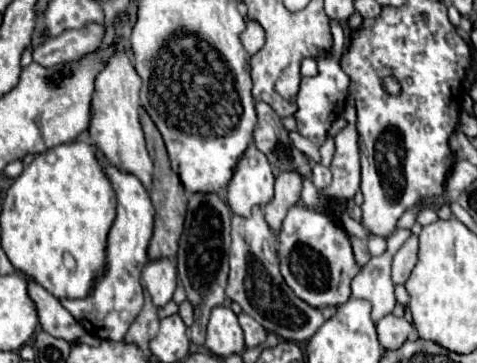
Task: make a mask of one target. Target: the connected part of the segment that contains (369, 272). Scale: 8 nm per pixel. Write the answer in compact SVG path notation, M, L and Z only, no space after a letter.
M397 230L387 238L387 250L381 256L371 258L361 272L351 282L351 296L365 298L373 304L371 318L373 322L391 314L395 308L395 294L391 282L391 258L403 246L403 242L411 236L409 230Z

